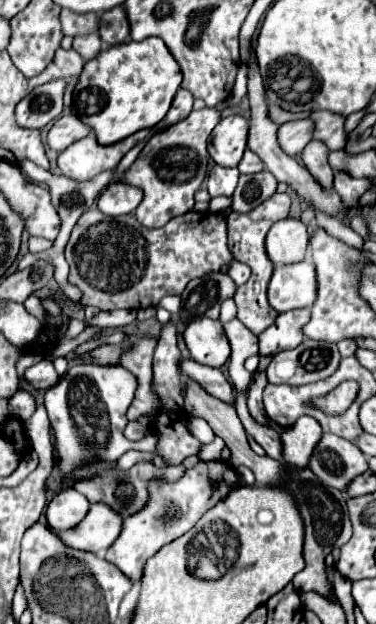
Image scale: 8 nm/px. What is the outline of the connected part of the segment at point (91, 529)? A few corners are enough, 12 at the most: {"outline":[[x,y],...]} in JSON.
{"outline":[[96,503],[58,537],[66,547],[104,555],[122,517]]}

